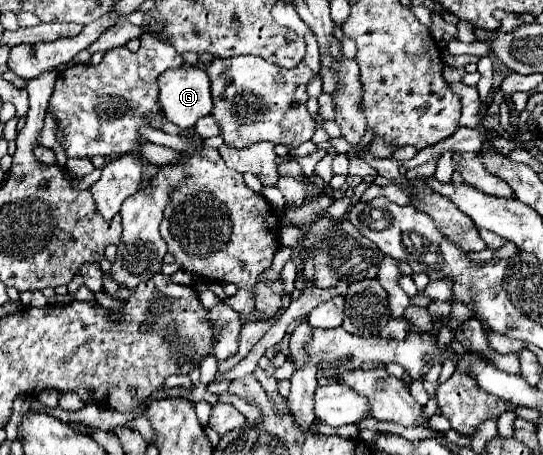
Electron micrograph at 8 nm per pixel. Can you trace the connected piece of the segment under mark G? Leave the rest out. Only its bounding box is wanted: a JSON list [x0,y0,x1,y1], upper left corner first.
[159,68,213,128]

